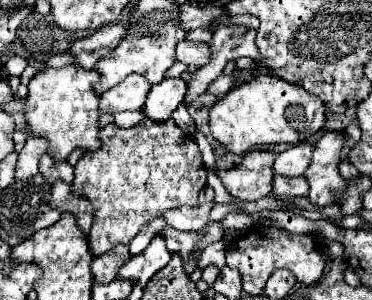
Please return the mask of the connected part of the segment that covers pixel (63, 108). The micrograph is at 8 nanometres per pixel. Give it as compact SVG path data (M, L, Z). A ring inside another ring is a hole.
M69 64L63 68L45 68L31 78L25 118L33 134L45 136L49 140L47 152L55 160L67 160L67 156L75 148L97 150L101 146L97 112L99 94L93 88L99 78L99 72L85 70L77 64Z

